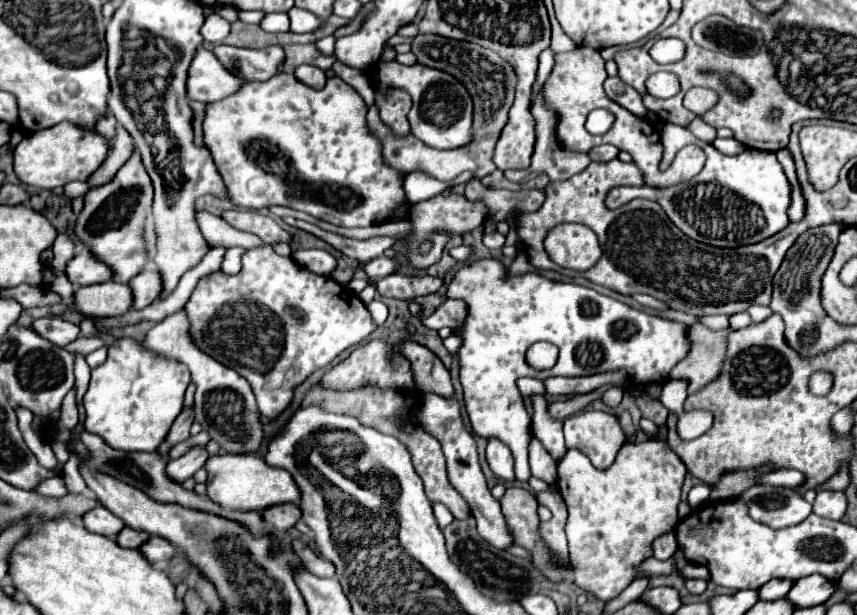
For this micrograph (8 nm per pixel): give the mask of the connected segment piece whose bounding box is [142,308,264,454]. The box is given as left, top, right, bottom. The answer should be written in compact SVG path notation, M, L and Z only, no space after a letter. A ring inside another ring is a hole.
M182 308L180 312L158 322L148 332L148 336L144 338L142 344L164 356L176 358L178 362L184 362L188 366L188 370L192 374L192 382L196 384L196 398L194 398L196 422L200 422L202 428L206 432L210 432L212 440L220 442L220 446L226 448L228 452L236 452L236 454L254 452L262 444L264 434L262 434L262 424L258 420L258 406L256 406L250 384L240 374L236 374L234 370L216 362L210 354L200 350L194 344L188 324L190 324L190 320L186 316L186 310ZM210 394L214 394L214 396L218 394L218 398L210 398Z

